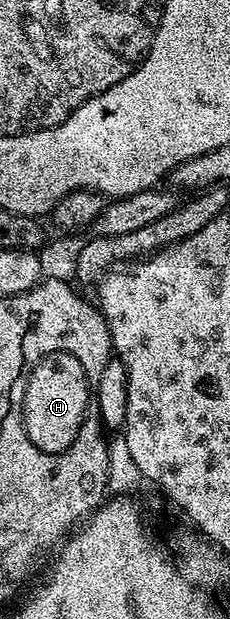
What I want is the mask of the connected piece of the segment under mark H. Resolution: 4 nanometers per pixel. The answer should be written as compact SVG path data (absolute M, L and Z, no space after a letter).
M56 350L44 354L29 373L27 388L23 392L21 419L31 444L43 452L63 452L79 436L85 415L91 410L91 379L73 354Z

